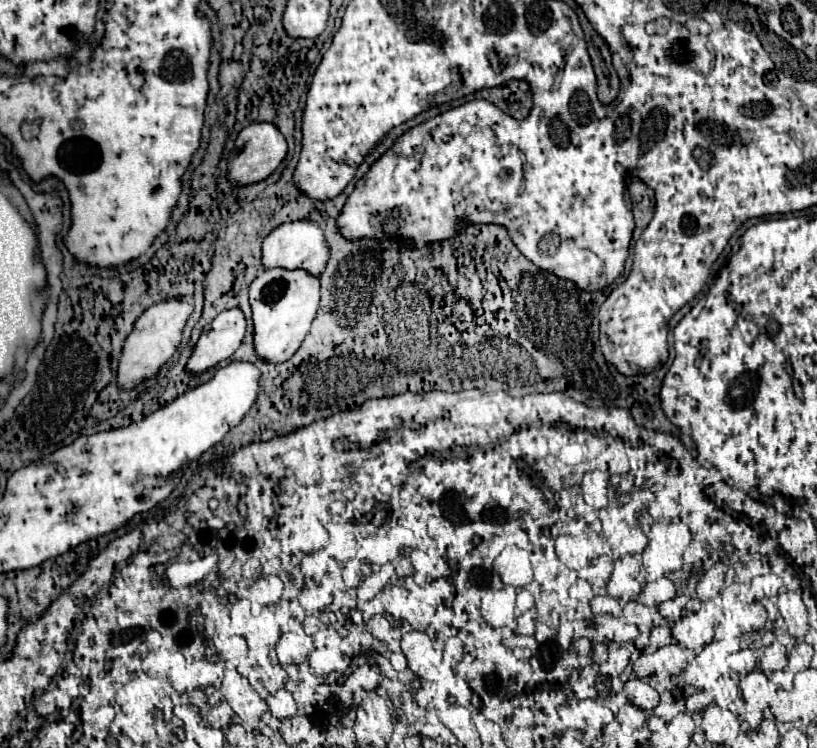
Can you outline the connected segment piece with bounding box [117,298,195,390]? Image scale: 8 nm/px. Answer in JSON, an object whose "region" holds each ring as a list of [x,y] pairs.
{"region":[[[169,298],[153,304],[137,318],[121,350],[121,360],[117,368],[117,386],[121,390],[133,390],[141,382],[151,380],[159,374],[159,368],[163,368],[163,364],[167,364],[167,360],[177,352],[177,346],[181,344],[181,338],[183,338],[183,328],[191,318],[193,310],[195,306],[187,300]]]}

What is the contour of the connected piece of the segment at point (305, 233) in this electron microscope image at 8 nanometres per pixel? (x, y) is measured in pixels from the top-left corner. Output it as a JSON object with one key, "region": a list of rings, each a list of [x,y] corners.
{"region":[[[295,220],[275,228],[263,242],[263,264],[265,268],[305,268],[309,274],[321,274],[329,260],[329,244],[323,228],[313,220]]]}

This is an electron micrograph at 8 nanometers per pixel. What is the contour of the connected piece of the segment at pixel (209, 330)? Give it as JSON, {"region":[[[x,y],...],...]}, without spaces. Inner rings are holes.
{"region":[[[231,308],[221,312],[201,334],[193,356],[187,362],[187,370],[193,374],[201,374],[219,362],[233,356],[239,344],[245,338],[247,320],[239,308]]]}

